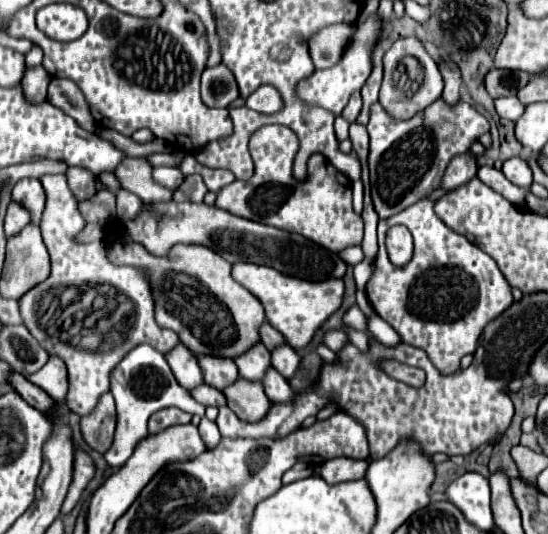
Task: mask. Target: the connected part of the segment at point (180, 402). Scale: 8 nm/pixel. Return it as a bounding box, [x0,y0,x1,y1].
[103,345,205,467]

